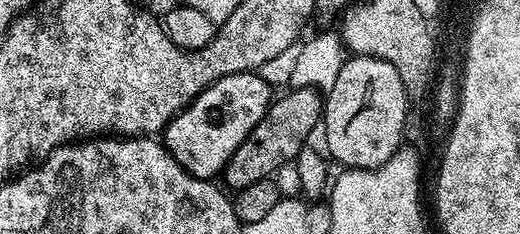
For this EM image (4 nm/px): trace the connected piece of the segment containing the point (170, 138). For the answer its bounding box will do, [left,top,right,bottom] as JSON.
[163,71,269,181]

